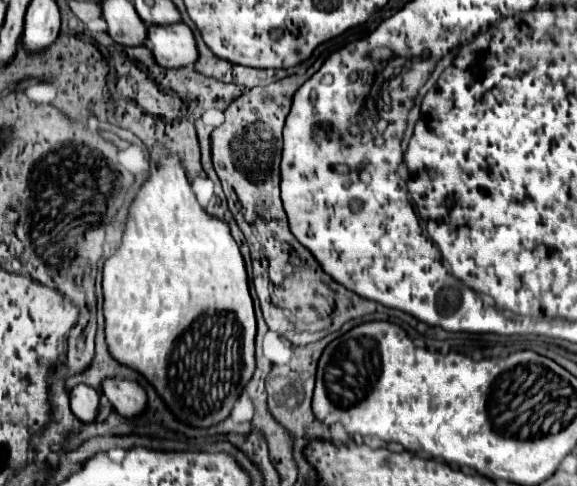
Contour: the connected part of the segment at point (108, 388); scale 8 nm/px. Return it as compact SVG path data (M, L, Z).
M106 379L102 383L104 395L112 403L112 407L126 419L134 419L146 411L148 401L144 389L128 379Z

